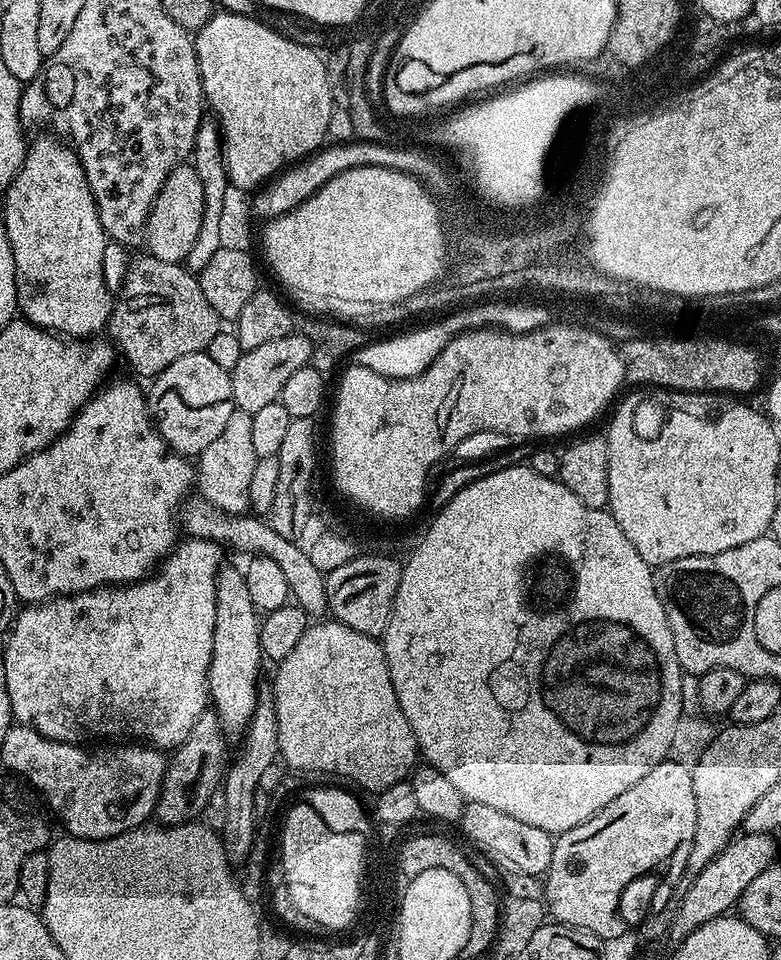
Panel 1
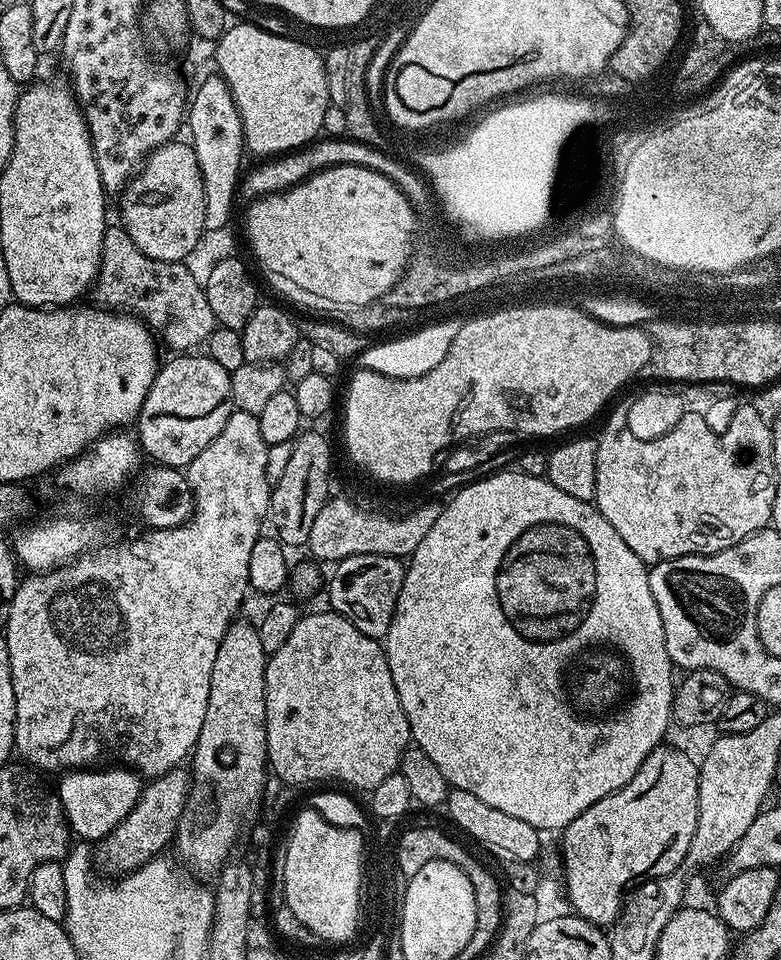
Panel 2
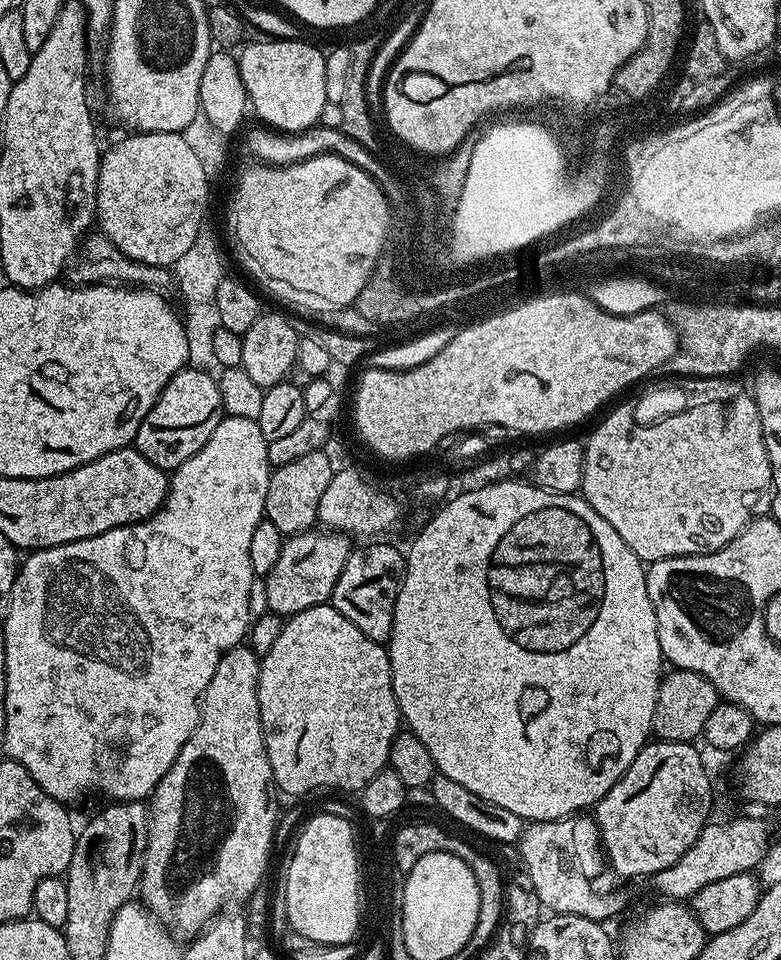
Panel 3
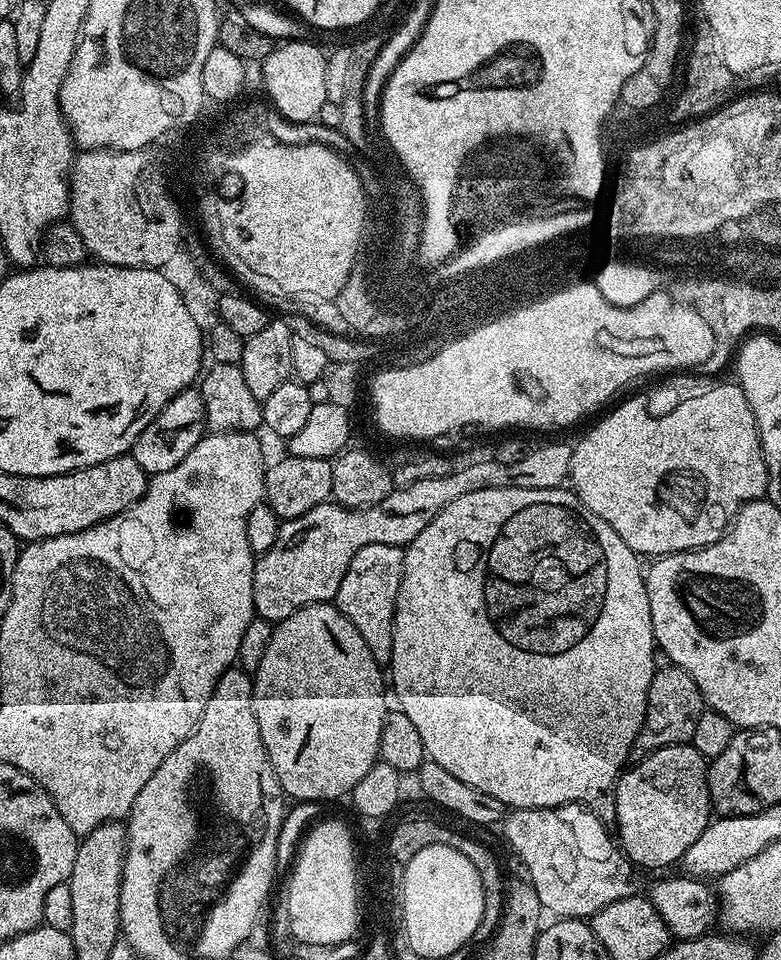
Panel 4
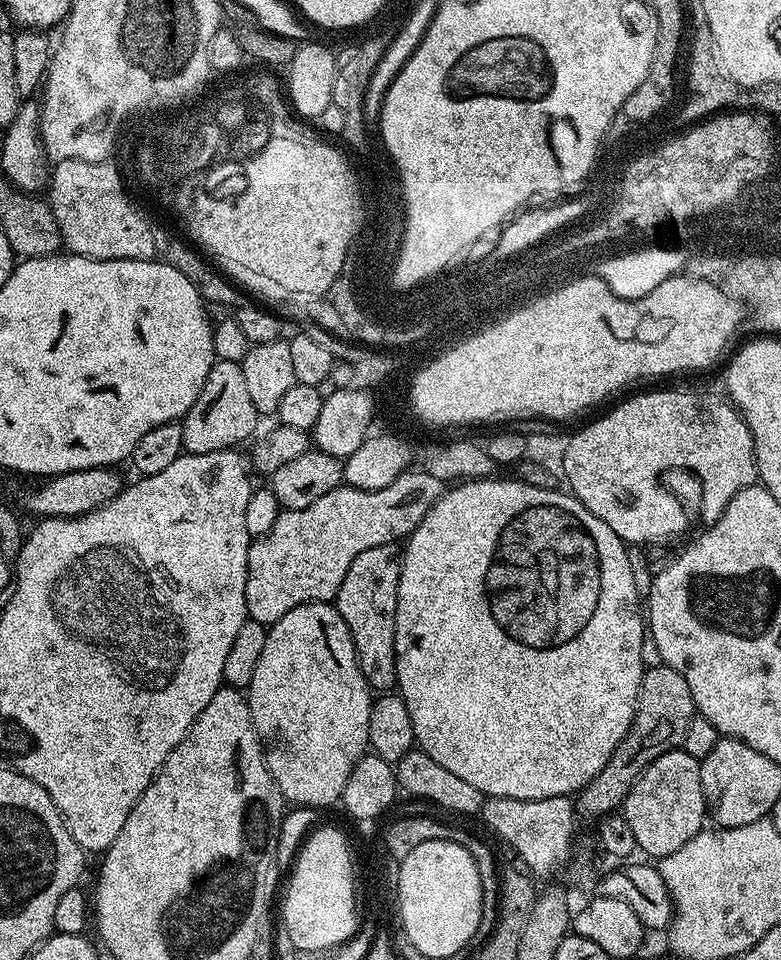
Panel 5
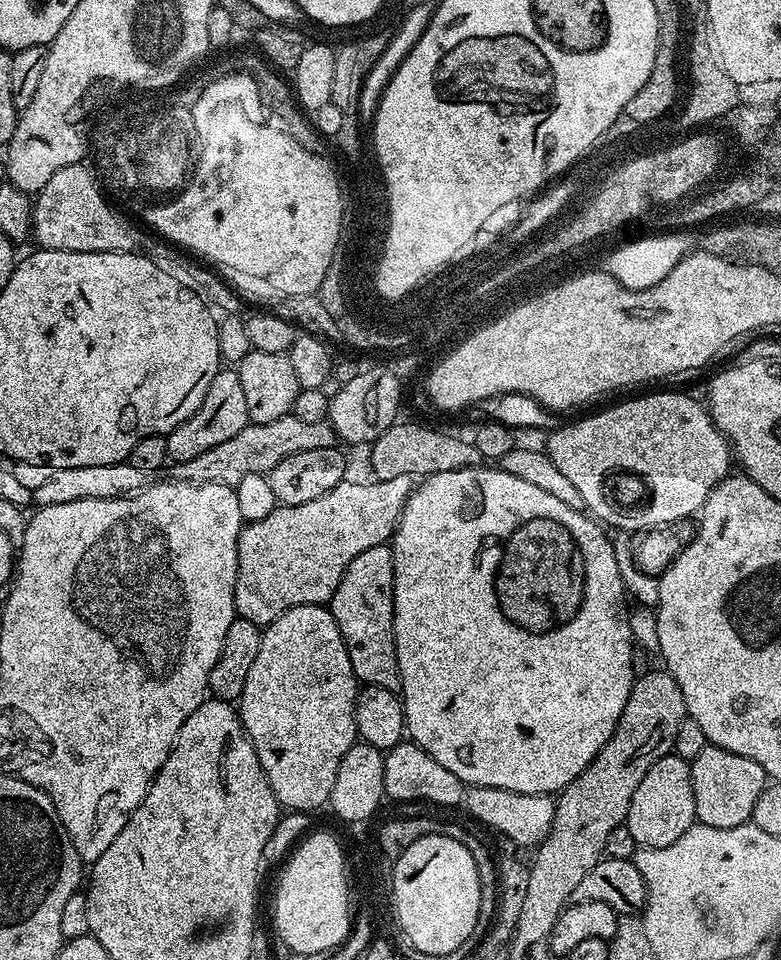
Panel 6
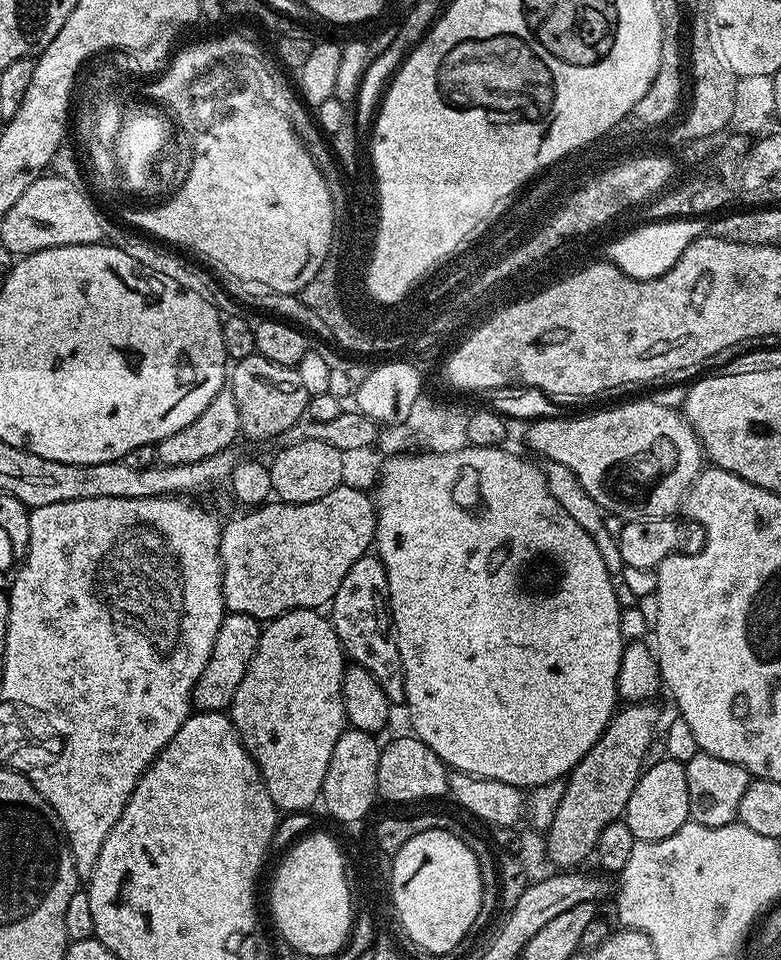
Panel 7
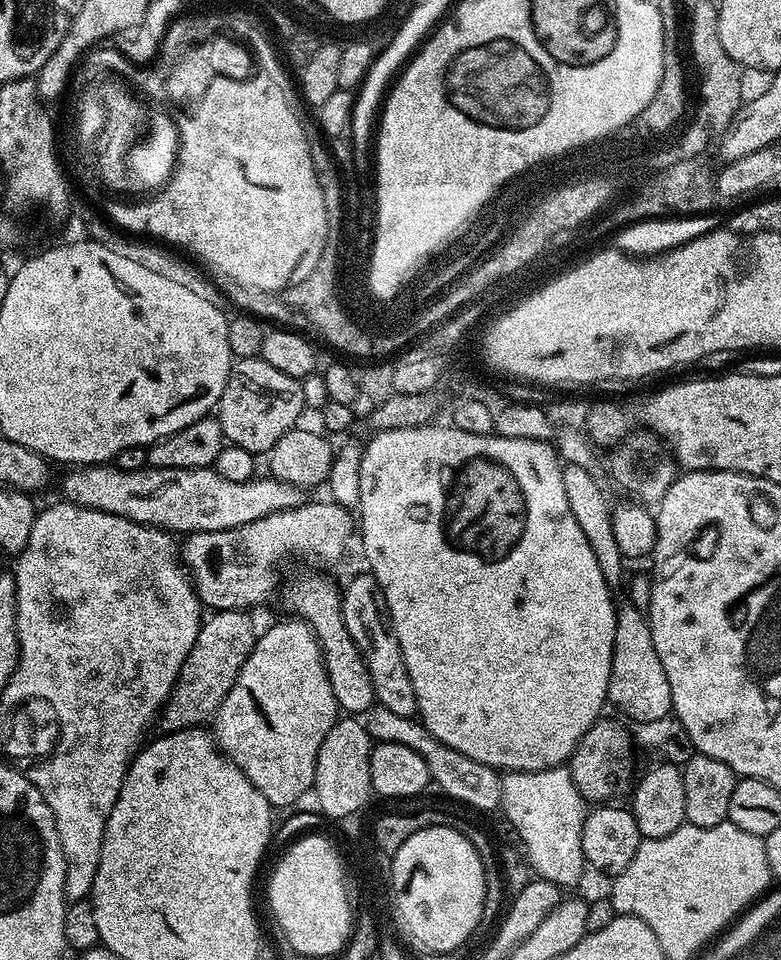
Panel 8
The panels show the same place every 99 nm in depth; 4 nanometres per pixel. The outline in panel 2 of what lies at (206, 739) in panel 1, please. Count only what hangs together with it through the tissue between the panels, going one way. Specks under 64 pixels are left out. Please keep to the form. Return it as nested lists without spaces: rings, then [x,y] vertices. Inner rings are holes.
[[[187,767],[172,768],[166,774],[149,779],[143,785],[138,802],[106,838],[94,848],[94,864],[105,877],[119,878],[138,870],[146,862],[157,859],[164,847],[171,845],[174,833],[182,819],[180,807],[184,804],[184,787],[190,784]]]

